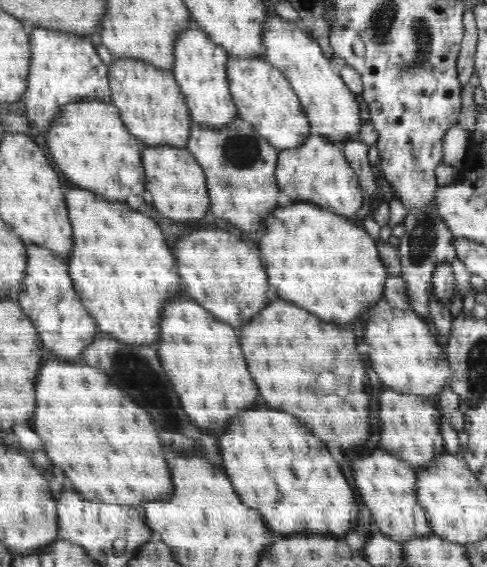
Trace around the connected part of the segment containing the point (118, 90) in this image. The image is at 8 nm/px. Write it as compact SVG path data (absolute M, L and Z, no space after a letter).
M118 58L109 65L111 100L129 130L143 146L168 144L183 148L190 137L191 116L172 70L163 70L141 60Z

